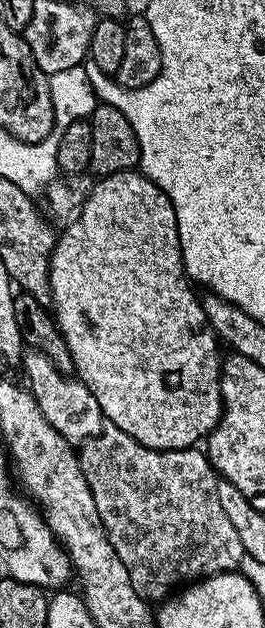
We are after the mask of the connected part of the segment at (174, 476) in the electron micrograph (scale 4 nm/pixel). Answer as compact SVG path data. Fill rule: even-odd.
M116 428L102 429L79 450L81 474L91 488L91 496L95 496L99 520L119 560L123 560L127 576L131 576L131 588L153 604L168 599L175 588L236 571L247 556L243 540L239 540L239 532L235 532L235 524L227 520L227 512L223 512L223 504L219 504L218 475L209 465L208 457L199 451L197 448L152 450Z

